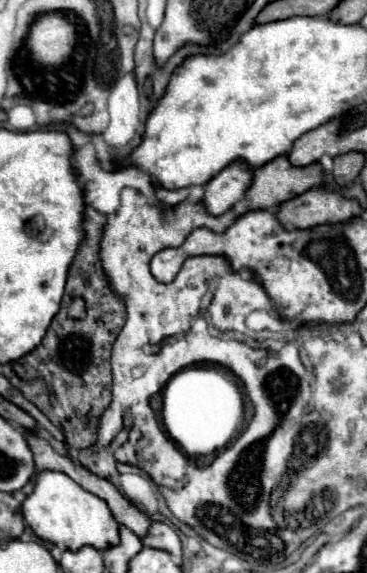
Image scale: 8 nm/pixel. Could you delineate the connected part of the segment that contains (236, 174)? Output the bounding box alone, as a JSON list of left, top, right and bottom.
[202,163,252,215]

